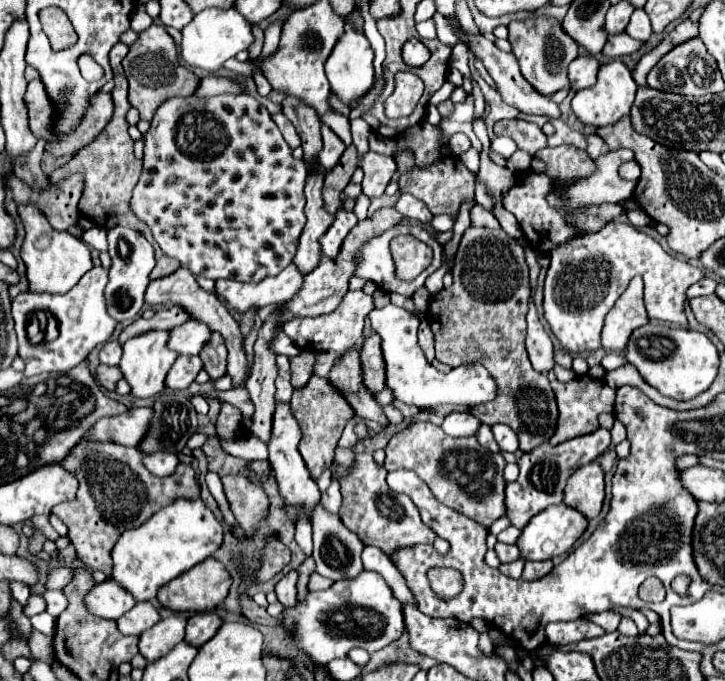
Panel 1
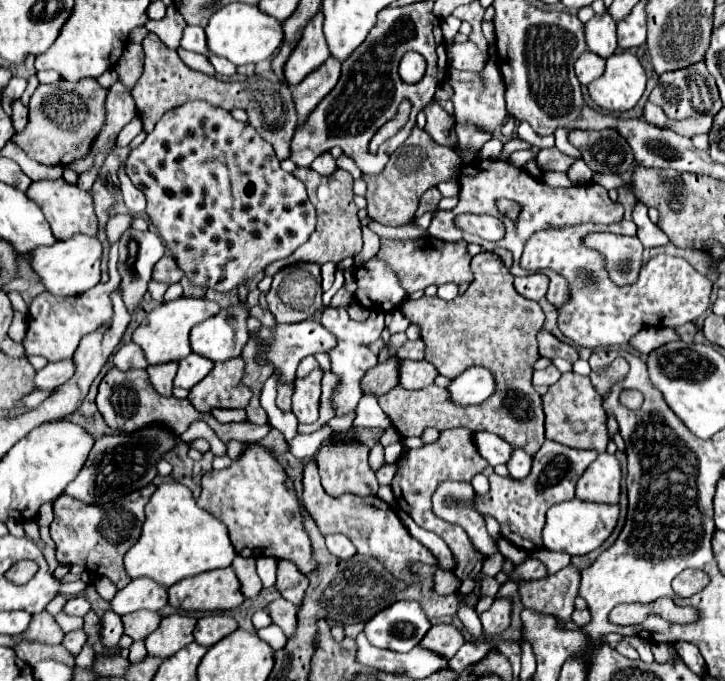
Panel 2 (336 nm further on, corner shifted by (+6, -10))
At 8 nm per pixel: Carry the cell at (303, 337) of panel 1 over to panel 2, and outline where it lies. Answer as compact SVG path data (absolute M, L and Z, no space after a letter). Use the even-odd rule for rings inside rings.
M339 306L339 308L327 308L321 316L321 324L337 338L337 346L331 348L329 360L331 360L331 372L337 374L337 386L333 388L333 396L331 396L331 404L337 412L337 416L347 416L357 408L357 402L361 400L361 390L359 390L359 380L365 374L365 370L373 368L377 364L377 356L369 352L369 344L375 342L381 336L383 330L383 314L381 312L371 312L369 320L365 322L355 322L349 318L347 308Z

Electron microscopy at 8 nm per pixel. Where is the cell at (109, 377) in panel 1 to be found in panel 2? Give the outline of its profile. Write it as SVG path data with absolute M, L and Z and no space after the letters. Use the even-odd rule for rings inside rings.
M111 368L105 378L99 384L99 394L97 394L97 408L103 414L105 422L115 428L115 430L125 430L125 432L135 432L143 428L145 424L169 424L173 426L177 434L183 434L191 422L195 420L205 420L215 434L227 442L227 440L261 440L269 432L269 424L257 426L257 424L221 424L217 422L209 412L199 412L189 400L179 400L179 398L165 398L157 392L153 392L153 386L149 384L147 370L127 370L121 372L117 368Z

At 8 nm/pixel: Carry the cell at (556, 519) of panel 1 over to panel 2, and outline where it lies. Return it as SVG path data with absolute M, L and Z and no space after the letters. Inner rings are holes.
M567 500L561 502L547 512L547 524L543 528L543 548L551 552L565 552L569 556L581 556L589 554L591 550L599 548L607 536L613 532L619 516L619 506L609 506L609 504L593 504L593 502L583 502L583 500Z

